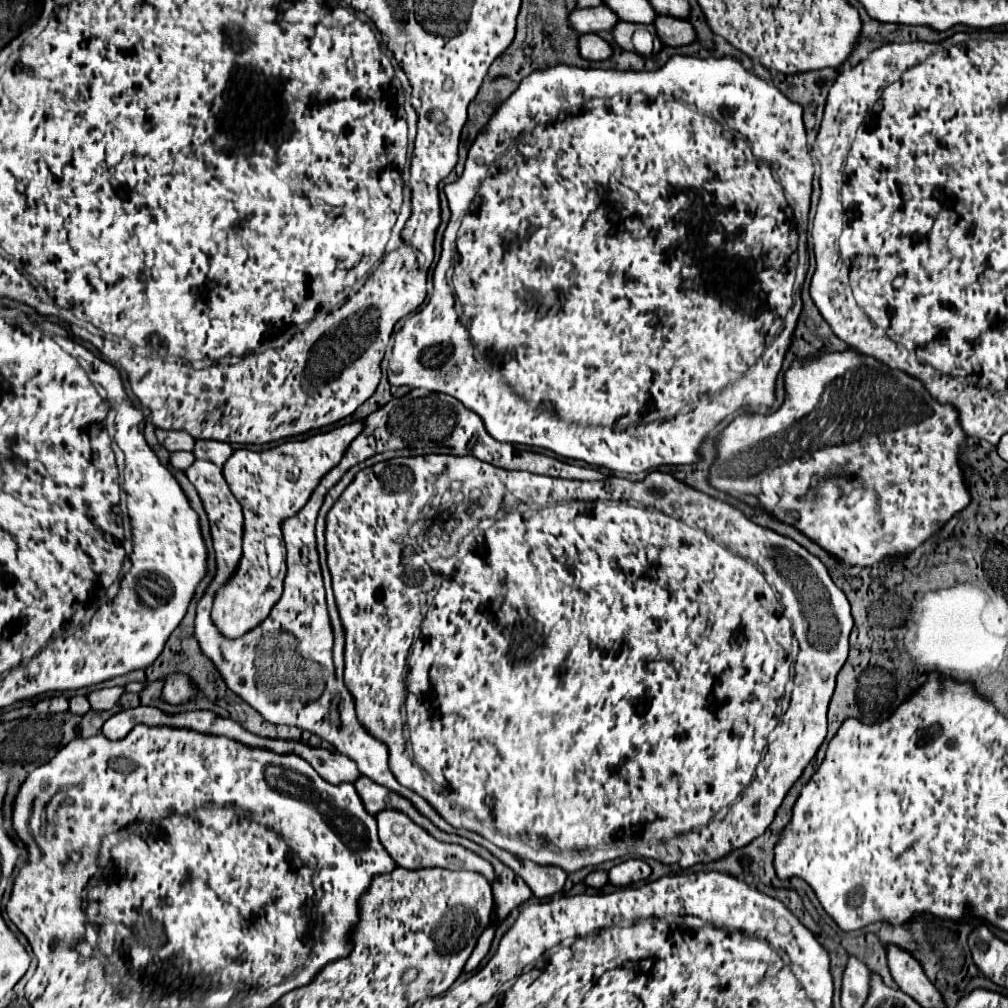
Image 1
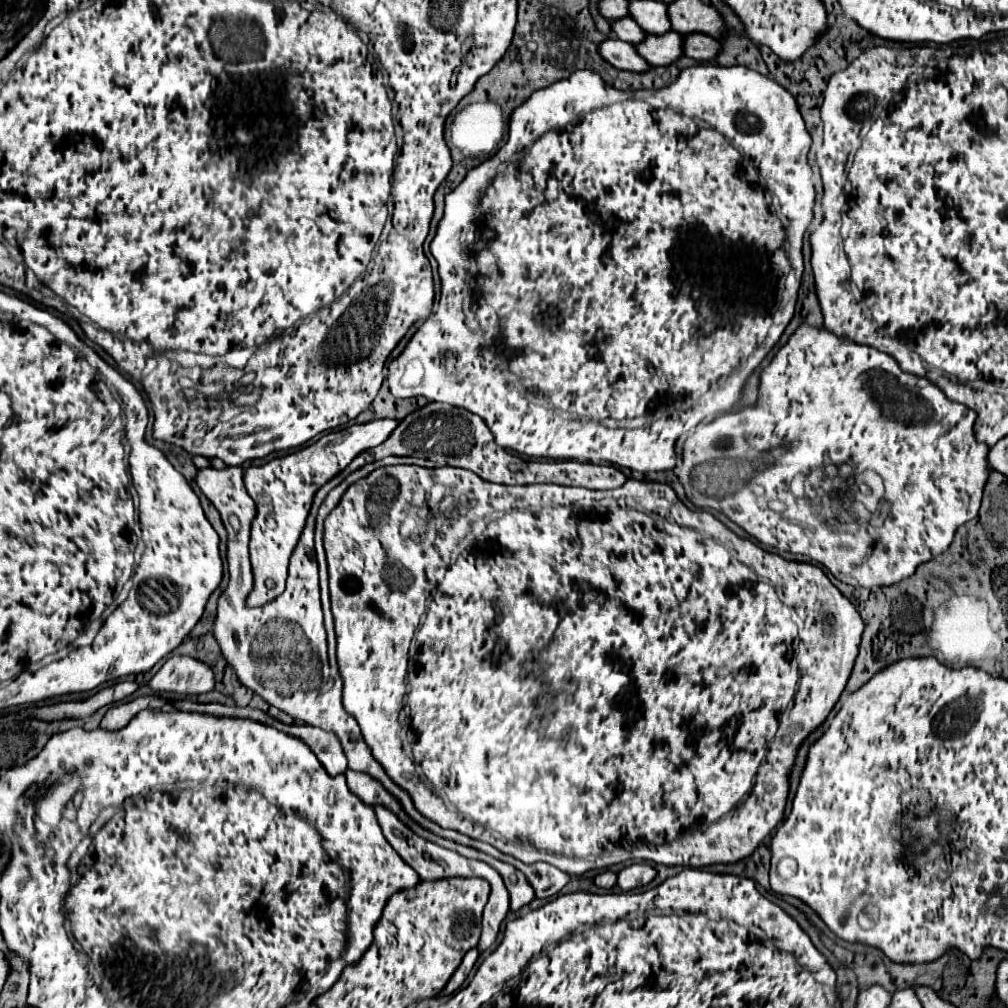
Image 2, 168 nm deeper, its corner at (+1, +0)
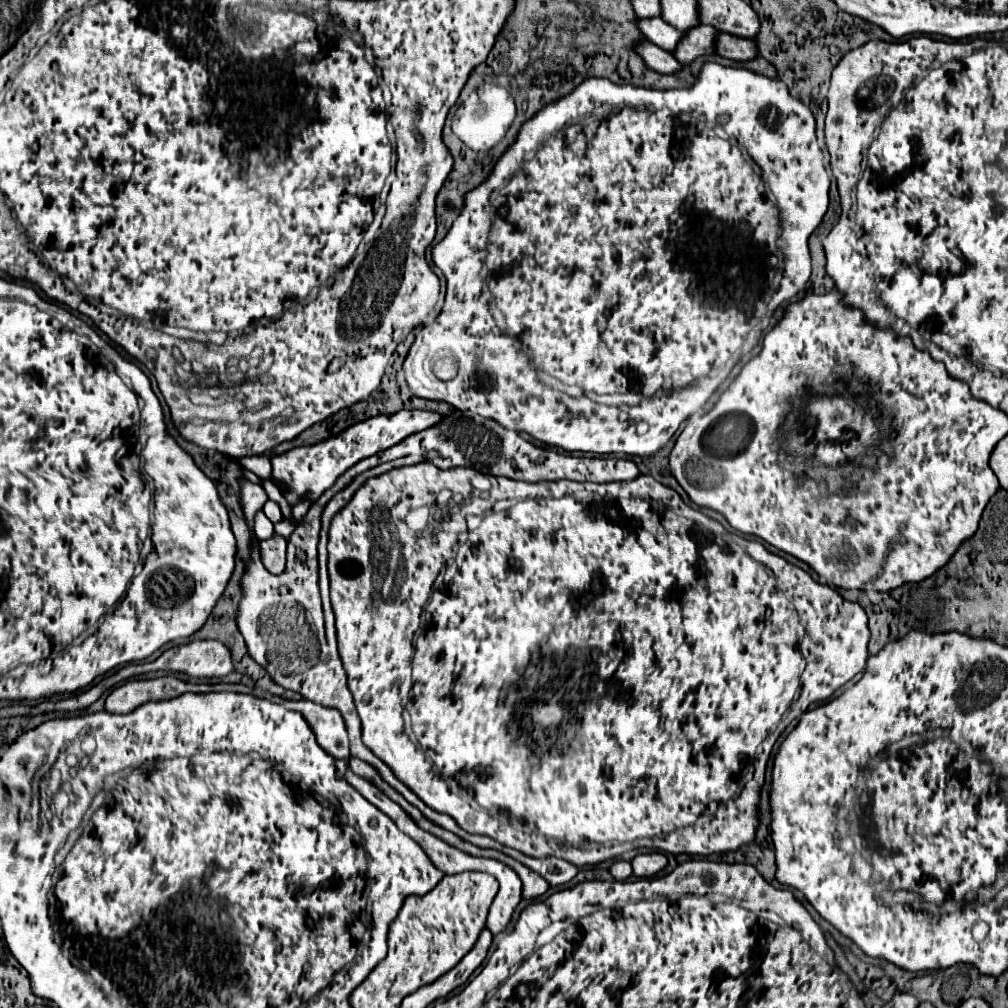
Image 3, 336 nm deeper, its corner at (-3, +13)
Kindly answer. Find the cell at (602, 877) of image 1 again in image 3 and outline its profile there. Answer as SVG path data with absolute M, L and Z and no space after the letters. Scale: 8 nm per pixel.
M619 860L619 862L615 862L615 864L609 868L609 872L615 876L615 880L627 880L627 878L631 878L633 868L631 868L631 862Z

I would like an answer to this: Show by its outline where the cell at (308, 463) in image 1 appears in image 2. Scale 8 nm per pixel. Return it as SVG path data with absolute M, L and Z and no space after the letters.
M379 419L361 425L351 425L341 431L327 433L319 441L295 453L271 459L265 465L249 465L245 469L243 483L257 505L257 515L251 523L249 543L255 581L253 591L247 595L247 607L261 607L277 599L285 591L287 563L293 547L299 541L317 489L325 485L331 477L335 477L341 469L345 469L353 461L353 457L357 457L363 449L371 449L383 439L387 439L387 433L391 433L391 429L395 429L397 423L397 419Z

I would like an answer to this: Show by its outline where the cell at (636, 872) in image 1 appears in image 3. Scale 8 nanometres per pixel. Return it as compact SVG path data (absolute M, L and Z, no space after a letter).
M649 852L649 854L639 854L633 858L633 874L637 878L649 878L661 872L667 866L667 856L663 852Z

